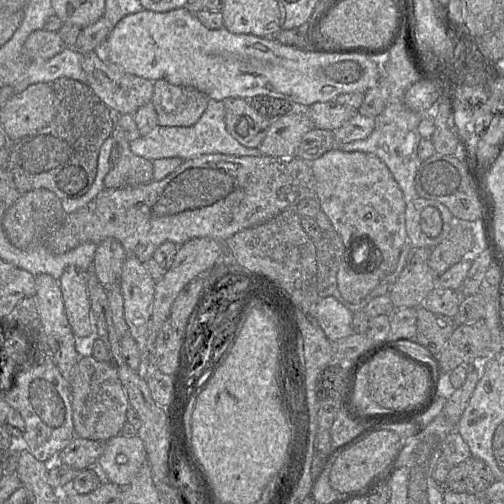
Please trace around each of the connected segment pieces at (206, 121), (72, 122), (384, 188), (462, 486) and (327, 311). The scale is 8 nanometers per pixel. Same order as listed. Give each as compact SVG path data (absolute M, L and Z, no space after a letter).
M209 100L208 106L200 119L190 127L157 126L151 133L130 142L131 152L142 158L154 161L163 158L187 160L195 156L224 154L233 156L255 156L263 154L258 148L247 148L235 140L226 130L225 107L223 101Z
M61 77L50 85L55 95L54 119L48 126L10 141L6 167L20 194L46 189L61 200L79 198L96 178L100 148L112 135L116 118L87 84Z
M339 148L327 151L310 165L315 178L315 197L320 203L321 211L328 216L333 229L341 236L347 250L352 249L354 256L360 255L362 258L370 258L372 253L372 264L384 258L391 267L391 272L394 272L400 253L408 243L405 224L407 203L387 165L374 154L359 151L344 152Z
M471 456L452 466L443 486L457 493L481 494L495 481L490 467L481 459Z
M332 296L319 298L316 305L316 318L331 342L336 342L353 334L353 312Z

